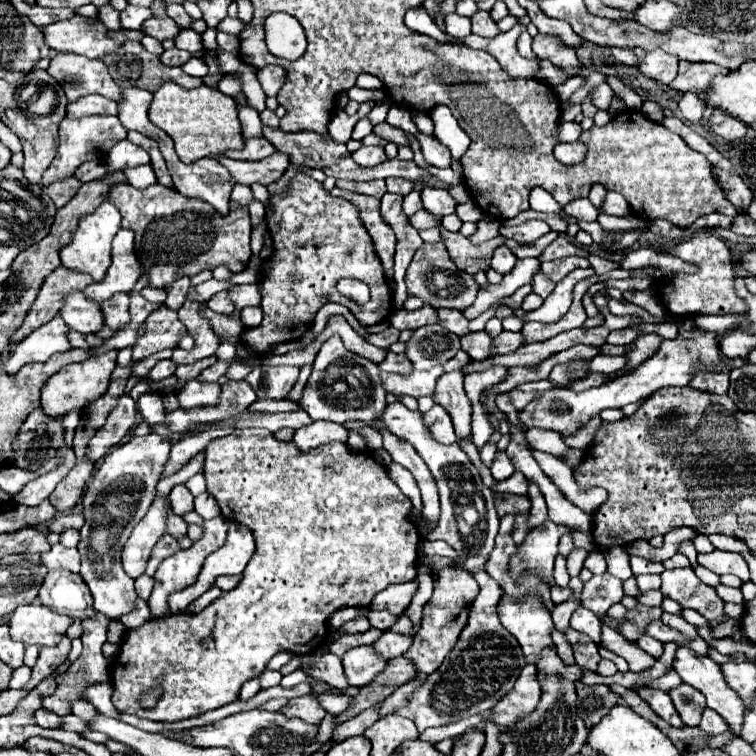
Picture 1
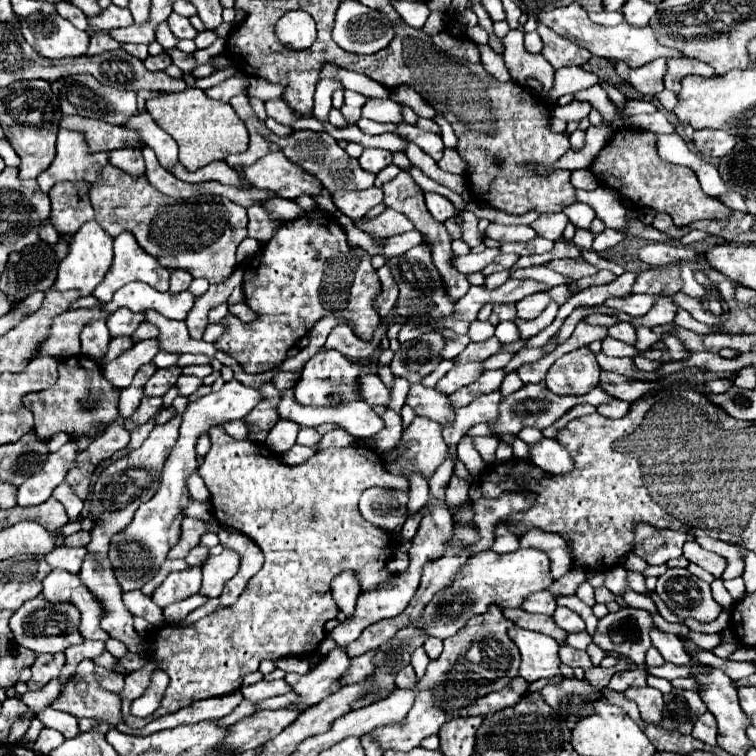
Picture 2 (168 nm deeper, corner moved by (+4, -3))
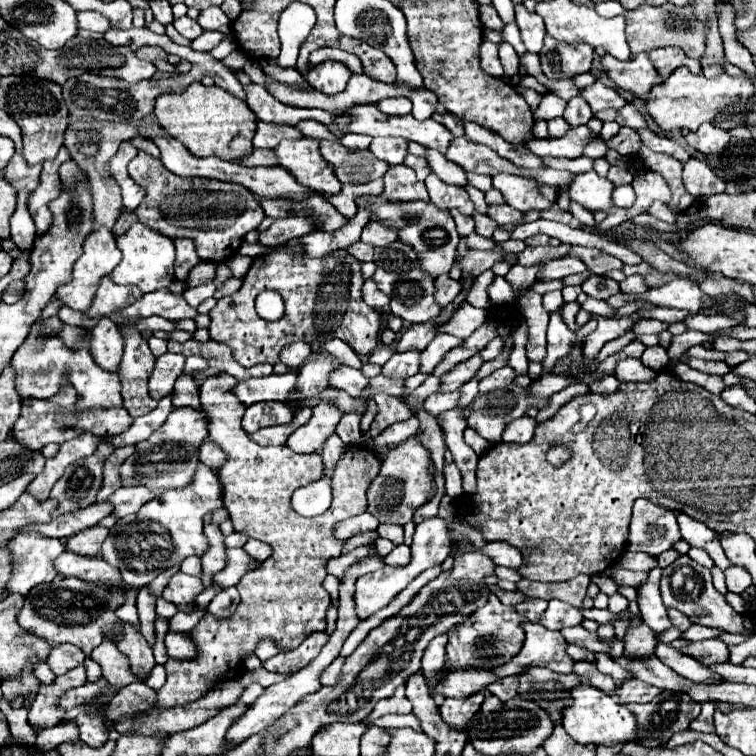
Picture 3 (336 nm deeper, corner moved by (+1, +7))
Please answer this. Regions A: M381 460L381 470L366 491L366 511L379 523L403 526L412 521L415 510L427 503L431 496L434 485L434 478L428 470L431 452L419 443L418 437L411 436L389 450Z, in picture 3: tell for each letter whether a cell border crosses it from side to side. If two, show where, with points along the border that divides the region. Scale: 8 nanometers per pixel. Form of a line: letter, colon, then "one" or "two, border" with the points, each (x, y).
A: one

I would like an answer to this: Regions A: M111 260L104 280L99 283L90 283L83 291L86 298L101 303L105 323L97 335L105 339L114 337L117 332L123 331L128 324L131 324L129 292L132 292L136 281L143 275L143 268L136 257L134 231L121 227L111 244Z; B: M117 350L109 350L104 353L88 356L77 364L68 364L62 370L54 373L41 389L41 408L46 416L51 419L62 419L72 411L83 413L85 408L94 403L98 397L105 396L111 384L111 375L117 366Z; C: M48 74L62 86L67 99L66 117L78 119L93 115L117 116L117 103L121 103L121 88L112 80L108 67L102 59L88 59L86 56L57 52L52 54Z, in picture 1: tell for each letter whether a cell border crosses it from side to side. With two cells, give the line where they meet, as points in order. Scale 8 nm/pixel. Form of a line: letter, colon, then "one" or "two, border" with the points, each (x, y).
A: two, border (128, 293), (116, 292), (101, 303)
B: one
C: two, border (67, 103), (88, 94), (103, 95), (116, 103)

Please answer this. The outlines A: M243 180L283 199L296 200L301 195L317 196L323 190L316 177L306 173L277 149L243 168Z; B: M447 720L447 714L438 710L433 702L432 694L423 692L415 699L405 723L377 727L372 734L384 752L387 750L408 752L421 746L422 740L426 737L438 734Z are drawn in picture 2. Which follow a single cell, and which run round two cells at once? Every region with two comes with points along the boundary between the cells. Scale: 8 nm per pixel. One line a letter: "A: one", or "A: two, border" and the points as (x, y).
A: one
B: one

